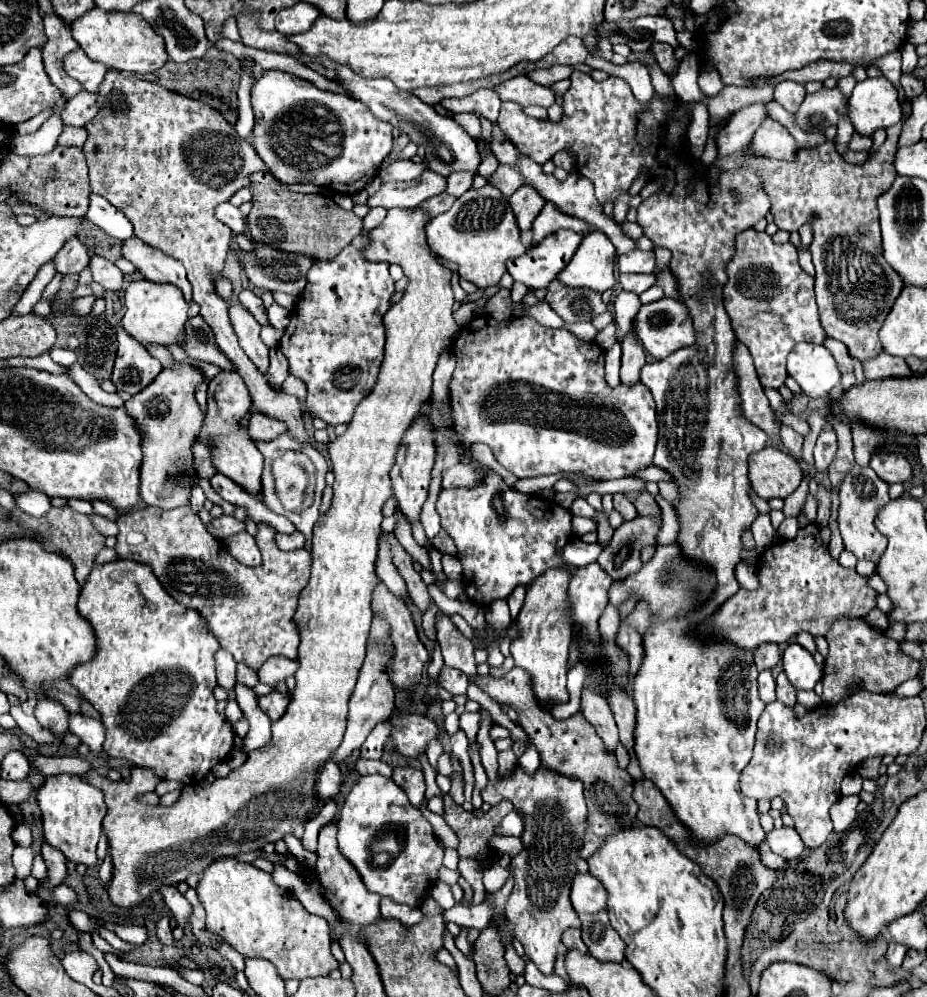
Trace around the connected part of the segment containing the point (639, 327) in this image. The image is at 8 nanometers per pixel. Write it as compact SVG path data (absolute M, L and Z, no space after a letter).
M660 299L648 305L642 305L636 315L636 335L642 341L642 347L646 353L654 359L666 359L674 351L682 347L690 347L696 343L698 331L694 329L694 323L690 321L690 313L686 313L686 305L674 299Z

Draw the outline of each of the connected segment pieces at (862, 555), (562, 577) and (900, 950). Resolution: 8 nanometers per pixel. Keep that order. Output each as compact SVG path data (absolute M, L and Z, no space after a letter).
M856 465L842 481L838 495L840 495L838 529L844 539L844 547L848 551L852 551L858 559L872 559L874 563L878 563L878 559L882 555L882 541L886 541L886 537L882 537L882 533L878 533L874 521L876 521L878 509L890 501L888 485L868 465L864 465L864 467Z
M548 569L548 573L532 581L532 585L528 585L522 611L516 617L518 637L510 645L510 653L514 657L516 667L526 669L526 673L530 673L534 697L544 709L552 709L568 701L566 673L568 673L568 651L572 643L570 629L572 621L568 613L566 589L568 589L566 569Z
M890 943L888 945L888 951L886 951L886 961L888 961L888 967L892 971L896 971L900 965L902 965L902 959L906 955L906 947L898 945L898 943Z

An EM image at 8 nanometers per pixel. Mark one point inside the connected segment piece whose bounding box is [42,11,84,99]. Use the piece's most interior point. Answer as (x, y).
(60, 41)

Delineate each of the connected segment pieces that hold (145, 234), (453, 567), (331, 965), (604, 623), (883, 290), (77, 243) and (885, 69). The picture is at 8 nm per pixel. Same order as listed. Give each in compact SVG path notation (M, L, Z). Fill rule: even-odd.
M108 69L98 93L98 117L86 125L88 141L82 147L90 167L90 187L118 207L134 225L134 235L162 253L182 261L194 287L200 315L212 327L222 353L244 379L256 411L286 423L288 433L310 445L296 397L270 387L266 377L238 345L228 319L226 303L214 291L214 277L224 269L232 231L216 221L216 205L228 201L238 189L248 187L248 175L268 171L254 147L238 137L236 129L202 101L178 95L136 75Z
M442 555L442 567L444 573L448 575L448 579L460 579L462 577L462 565L454 555Z
M232 857L214 861L196 887L198 899L206 909L206 929L222 937L244 957L268 959L282 979L306 979L330 975L338 969L338 961L330 951L328 921L310 915L302 903L280 889L266 871L240 863Z
M608 605L606 611L602 613L598 625L600 625L600 635L602 635L602 639L604 639L606 643L614 641L616 635L618 635L618 629L620 629L620 615L618 615L618 611L616 611L612 605Z
M892 125L886 129L888 139L886 143L868 157L864 165L850 165L846 163L834 149L834 143L824 143L816 149L800 149L792 161L778 161L770 157L754 157L744 155L744 161L752 165L760 177L760 185L764 193L770 197L770 213L778 229L796 231L802 225L810 225L814 231L812 239L812 261L816 267L816 301L820 307L820 321L826 327L826 333L834 339L840 339L852 357L858 361L866 361L876 357L882 351L878 331L890 313L896 297L900 295L904 283L898 273L886 263L880 245L880 225L878 225L878 207L876 197L882 195L896 179L894 169L894 155L898 149L898 135L902 125ZM858 263L858 271L852 267Z
M70 239L66 241L66 245L56 253L54 257L54 265L56 271L66 275L66 273L80 273L86 265L88 265L90 257L88 257L88 249L80 239Z
M892 51L892 53L884 55L884 57L878 57L878 59L872 61L872 65L878 67L882 71L882 75L886 79L890 79L898 87L898 81L900 81L900 75L902 75L902 71L900 71L900 65L902 65L900 51Z

